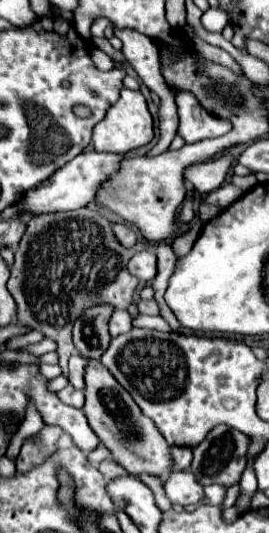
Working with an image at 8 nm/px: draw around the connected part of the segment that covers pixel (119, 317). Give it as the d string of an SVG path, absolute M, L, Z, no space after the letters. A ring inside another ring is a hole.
M115 310L113 316L111 316L111 322L109 322L109 332L111 336L119 336L123 332L129 332L133 328L133 318L127 310Z

